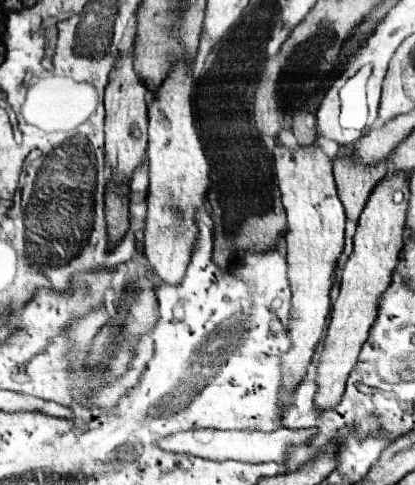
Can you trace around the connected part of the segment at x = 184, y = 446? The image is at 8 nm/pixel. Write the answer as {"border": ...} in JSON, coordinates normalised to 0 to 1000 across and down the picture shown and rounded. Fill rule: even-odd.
{"border":[[[477,885],[463,893],[429,893],[395,909],[386,909],[386,922],[395,930],[414,934],[453,934],[477,938],[511,951],[545,951],[569,946],[588,955],[636,955],[660,951],[680,955],[689,946],[689,930],[699,918],[742,913],[742,905],[757,897],[757,885],[728,885],[728,889],[699,889],[699,885],[670,885],[660,893],[569,893],[569,889],[506,889],[506,885]]]}

